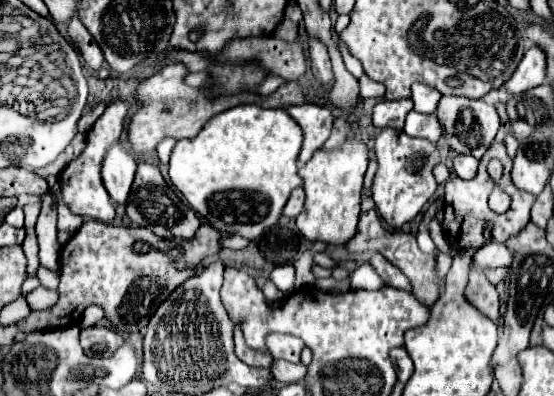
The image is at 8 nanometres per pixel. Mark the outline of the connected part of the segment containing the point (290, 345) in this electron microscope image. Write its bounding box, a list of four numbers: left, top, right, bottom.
[266,334,304,364]

